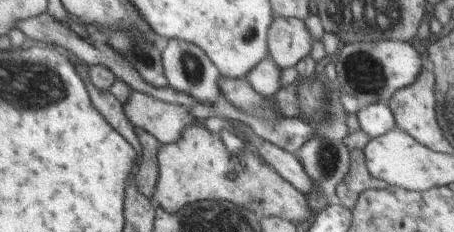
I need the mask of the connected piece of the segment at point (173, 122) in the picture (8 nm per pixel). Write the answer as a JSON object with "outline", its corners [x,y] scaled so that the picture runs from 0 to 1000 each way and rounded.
{"outline":[[[293,392],[271,474],[295,552],[311,552],[357,625],[381,621],[401,586],[407,543],[443,530],[421,500],[421,461],[355,440],[306,392]]]}

